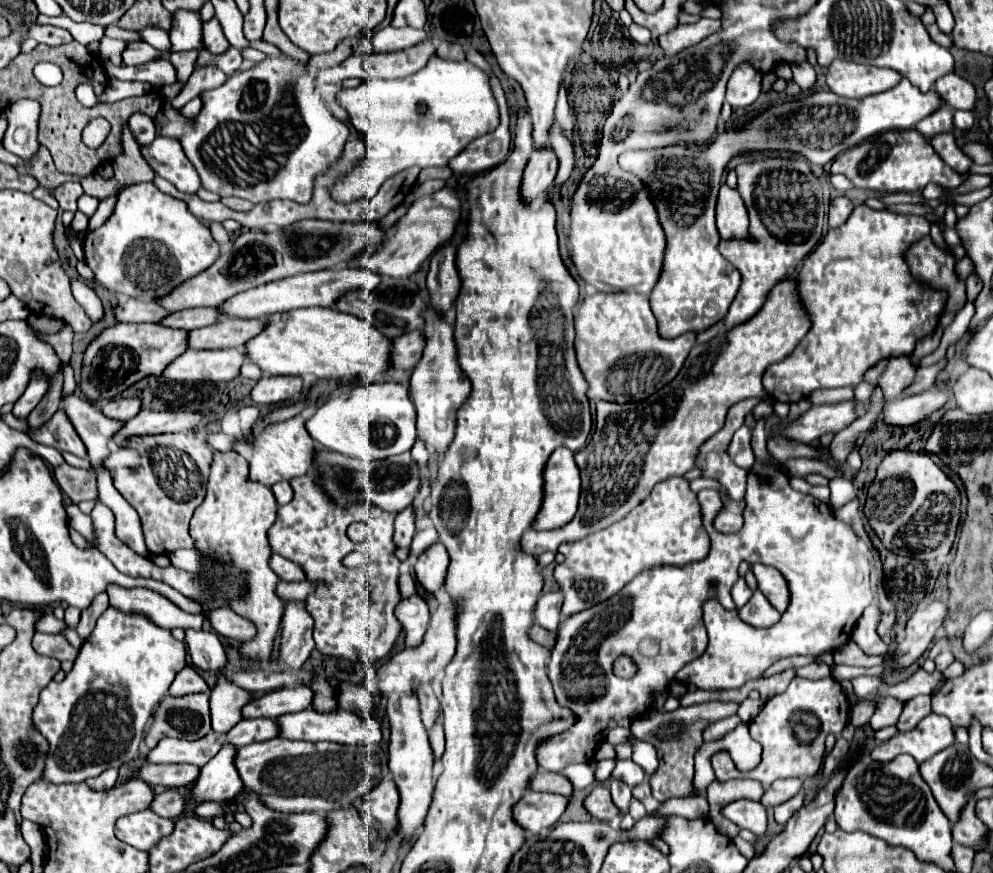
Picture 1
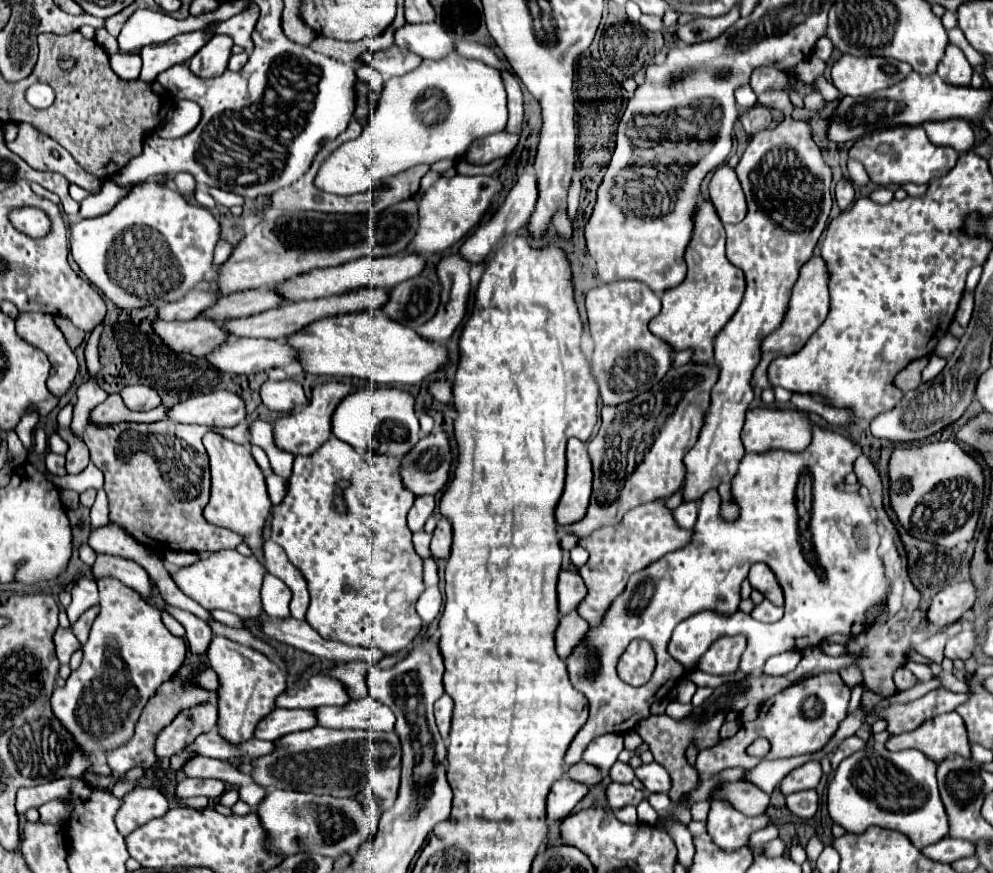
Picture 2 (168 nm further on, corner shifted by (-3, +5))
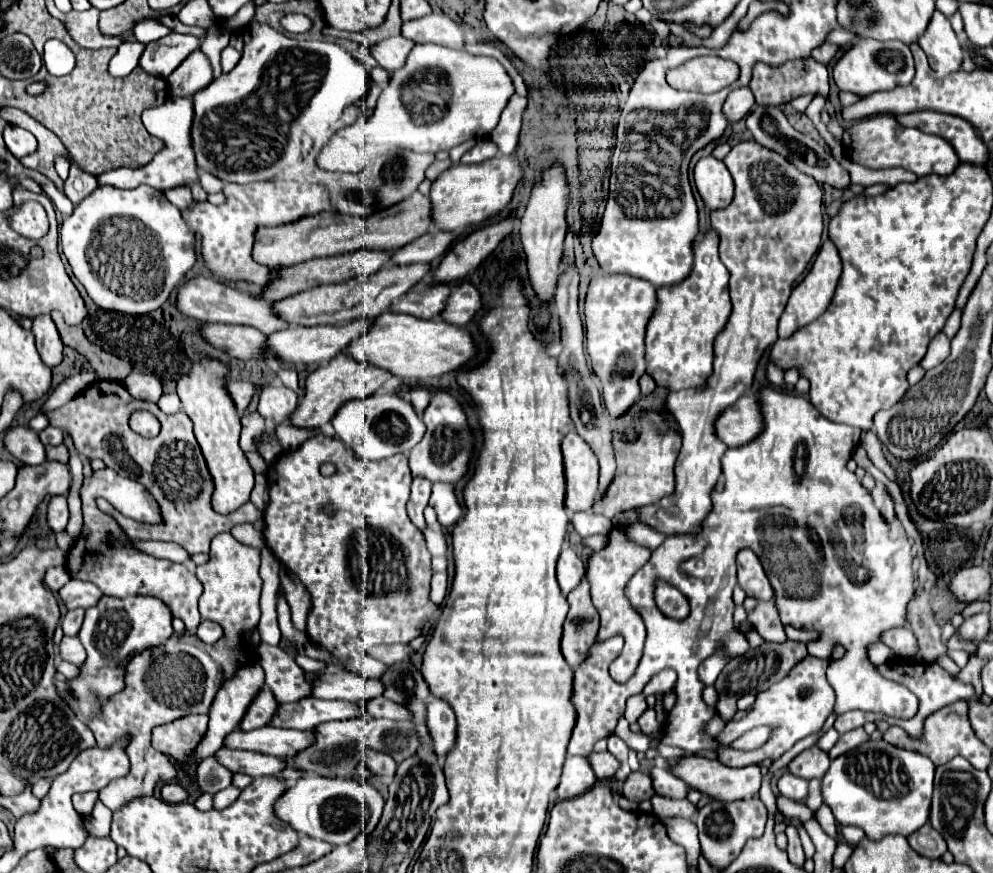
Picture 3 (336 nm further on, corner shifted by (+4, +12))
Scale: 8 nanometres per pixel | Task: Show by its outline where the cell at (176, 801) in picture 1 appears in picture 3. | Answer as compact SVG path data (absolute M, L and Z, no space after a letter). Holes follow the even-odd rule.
M210 756L200 762L198 766L198 786L202 792L216 794L224 788L228 788L232 782L232 772L228 772L224 766L216 764L216 758Z

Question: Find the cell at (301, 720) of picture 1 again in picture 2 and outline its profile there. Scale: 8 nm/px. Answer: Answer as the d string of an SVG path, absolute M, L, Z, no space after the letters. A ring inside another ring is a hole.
M371 697L351 701L343 707L319 707L319 725L331 729L365 729L365 731L393 731L395 715Z

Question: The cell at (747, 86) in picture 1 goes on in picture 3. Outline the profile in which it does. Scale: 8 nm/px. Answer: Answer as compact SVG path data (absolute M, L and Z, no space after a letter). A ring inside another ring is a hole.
M738 88L728 94L728 100L724 102L724 114L728 116L730 122L736 122L744 118L752 106L754 106L754 96L750 88Z

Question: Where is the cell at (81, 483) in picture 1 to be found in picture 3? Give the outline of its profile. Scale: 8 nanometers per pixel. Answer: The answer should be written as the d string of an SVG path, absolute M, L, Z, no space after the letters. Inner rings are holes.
M10 428L4 436L4 444L22 464L42 464L46 462L46 448L40 442L38 434L30 428Z

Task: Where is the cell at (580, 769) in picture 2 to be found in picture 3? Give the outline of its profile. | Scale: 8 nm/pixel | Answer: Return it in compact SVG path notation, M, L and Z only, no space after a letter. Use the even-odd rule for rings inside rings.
M600 752L600 754L588 754L588 762L596 774L598 780L608 780L614 776L618 764L616 764L616 758L610 754L610 752Z

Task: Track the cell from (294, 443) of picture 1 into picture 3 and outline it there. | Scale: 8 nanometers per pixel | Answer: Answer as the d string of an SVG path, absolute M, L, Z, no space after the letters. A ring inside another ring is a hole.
M344 354L334 356L330 362L332 364L318 368L316 372L312 372L306 378L306 394L304 394L302 402L298 404L298 408L292 412L292 416L288 418L290 426L318 430L332 420L336 410L342 406L342 402L346 402L350 398L372 396L390 378L390 374L384 372L382 368L376 368L372 364L360 364L358 360L350 360Z

